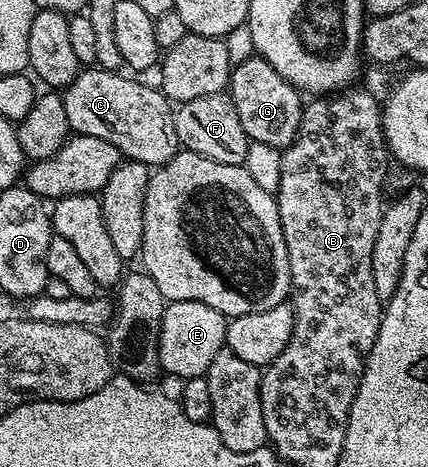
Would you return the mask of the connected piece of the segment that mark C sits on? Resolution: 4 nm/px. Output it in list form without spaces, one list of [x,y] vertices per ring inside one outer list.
[[[97,66],[79,71],[77,78],[61,93],[70,131],[112,142],[126,160],[147,166],[164,165],[180,151],[174,125],[175,109],[157,87],[149,88],[138,78],[125,80],[122,75],[121,71],[105,72]]]

